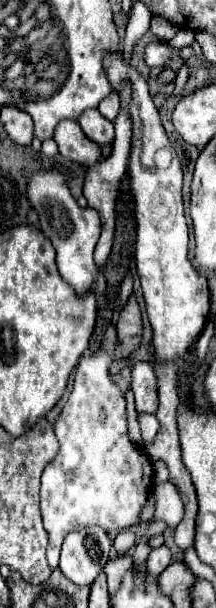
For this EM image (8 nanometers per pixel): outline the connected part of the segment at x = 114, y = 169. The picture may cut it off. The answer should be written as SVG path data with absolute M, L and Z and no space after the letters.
M123 110L119 112L117 120L115 120L115 150L113 150L113 156L109 156L107 160L103 160L99 166L95 168L89 168L85 172L85 178L83 178L83 196L87 198L87 204L89 208L95 208L101 216L101 238L97 242L97 248L95 248L95 262L97 264L105 264L107 262L107 256L111 252L111 244L113 244L113 230L115 230L115 200L117 200L117 188L119 188L119 180L121 176L125 174L125 168L127 168L127 162L129 162L129 150L131 150L131 122L125 118Z

